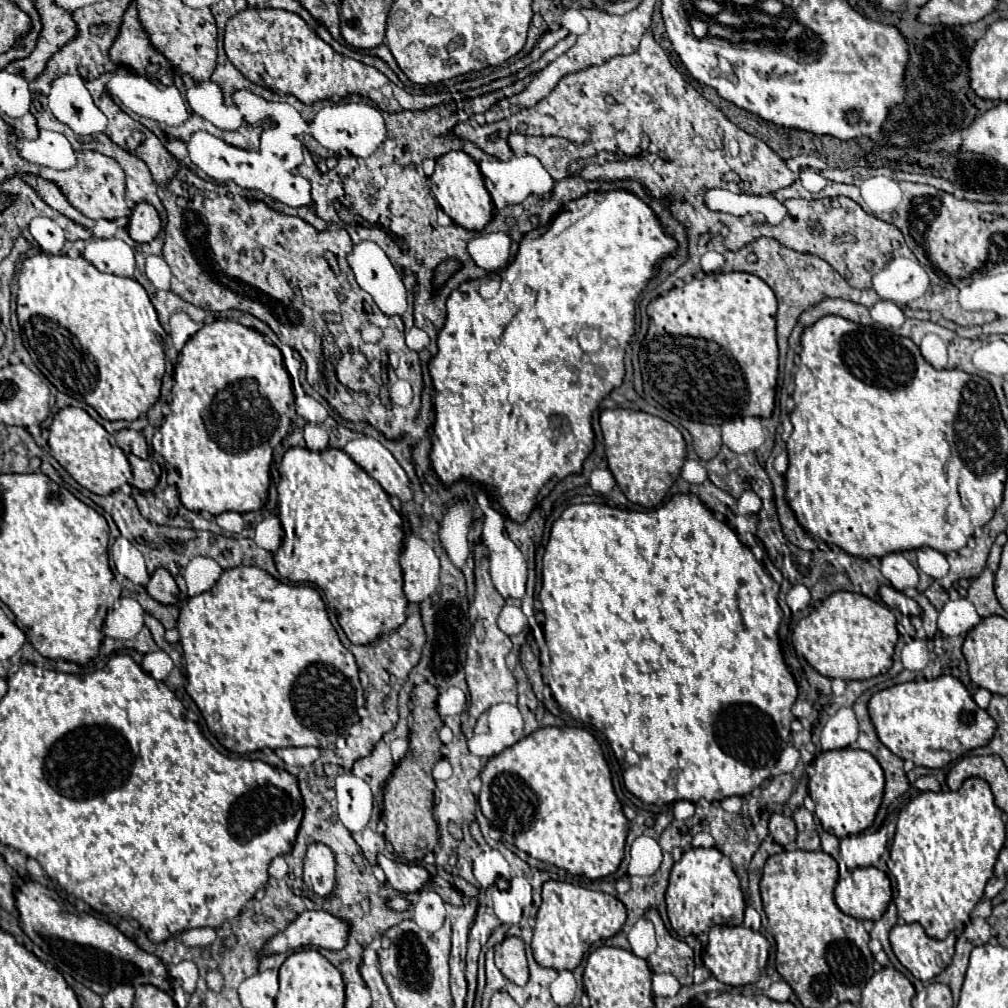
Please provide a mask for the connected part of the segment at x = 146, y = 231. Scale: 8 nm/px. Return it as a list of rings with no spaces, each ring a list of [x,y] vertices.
[[[137,203],[131,217],[129,217],[129,237],[137,243],[147,243],[157,237],[161,229],[161,219],[157,211],[149,203]]]

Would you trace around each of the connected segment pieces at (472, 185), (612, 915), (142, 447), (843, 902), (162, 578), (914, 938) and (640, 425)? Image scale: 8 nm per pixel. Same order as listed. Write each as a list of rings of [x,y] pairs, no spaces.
[[[451,151],[437,159],[437,167],[433,175],[429,177],[431,193],[437,199],[439,207],[453,219],[453,223],[469,229],[469,231],[481,231],[493,217],[493,201],[485,189],[483,175],[477,167],[477,163],[465,155],[463,151]]]
[[[547,881],[543,885],[543,903],[537,911],[537,925],[533,929],[533,957],[541,967],[555,971],[573,971],[589,947],[601,939],[617,935],[625,923],[623,903],[603,891],[589,891],[571,883]]]
[[[121,429],[119,433],[115,433],[115,441],[117,445],[125,451],[125,455],[133,453],[141,459],[147,459],[149,455],[149,447],[147,447],[147,441],[145,437],[139,433],[139,431],[133,431],[133,429]]]
[[[875,867],[853,869],[847,873],[847,877],[839,879],[835,887],[837,907],[845,915],[855,917],[859,921],[881,919],[889,901],[891,901],[891,881],[883,871]]]
[[[157,569],[151,575],[145,589],[151,595],[151,599],[155,599],[155,601],[159,601],[163,605],[173,605],[177,601],[177,595],[179,595],[177,583],[175,583],[173,575],[167,569]]]
[[[897,923],[889,933],[893,953],[901,965],[923,983],[931,981],[945,969],[945,965],[951,964],[956,939],[954,933],[944,941],[931,939],[919,923]]]
[[[605,409],[601,413],[601,431],[604,437],[605,455],[609,471],[617,485],[631,503],[639,503],[647,509],[657,507],[669,487],[679,477],[685,461],[685,439],[667,421],[643,411],[631,409]]]

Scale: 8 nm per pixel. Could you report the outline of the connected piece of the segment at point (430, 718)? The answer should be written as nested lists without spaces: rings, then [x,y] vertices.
[[[423,683],[415,687],[413,691],[413,729],[409,735],[409,751],[407,757],[395,767],[387,791],[383,795],[383,823],[385,823],[385,841],[393,845],[393,851],[407,859],[407,861],[419,861],[427,853],[431,853],[437,843],[437,823],[433,819],[434,794],[436,787],[432,777],[434,765],[441,759],[441,741],[439,741],[439,729],[443,727],[443,721],[435,709],[437,703],[437,689],[429,683]]]

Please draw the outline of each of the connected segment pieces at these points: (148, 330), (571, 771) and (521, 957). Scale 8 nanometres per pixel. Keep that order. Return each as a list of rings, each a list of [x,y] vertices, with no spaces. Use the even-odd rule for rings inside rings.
[[[37,253],[33,257],[27,257],[21,265],[21,271],[17,275],[17,283],[19,283],[19,291],[17,291],[17,317],[19,317],[19,325],[27,337],[29,343],[29,353],[33,363],[37,365],[37,369],[65,395],[83,401],[87,405],[91,405],[103,419],[107,421],[135,421],[139,415],[147,413],[159,399],[159,389],[161,389],[161,379],[165,373],[165,345],[159,336],[159,332],[165,332],[163,327],[159,325],[157,313],[153,303],[149,301],[147,291],[129,277],[117,277],[117,275],[107,275],[107,273],[99,273],[99,269],[95,269],[91,263],[87,263],[81,255],[79,257],[69,257],[69,255],[51,255],[51,253]]]
[[[543,727],[533,731],[503,753],[491,757],[481,771],[481,781],[479,807],[507,843],[571,875],[601,879],[617,871],[625,851],[629,821],[613,791],[611,771],[603,751],[589,731],[577,727]]]
[[[505,937],[505,941],[495,947],[495,965],[509,981],[525,985],[529,969],[527,969],[523,941],[519,937]]]

